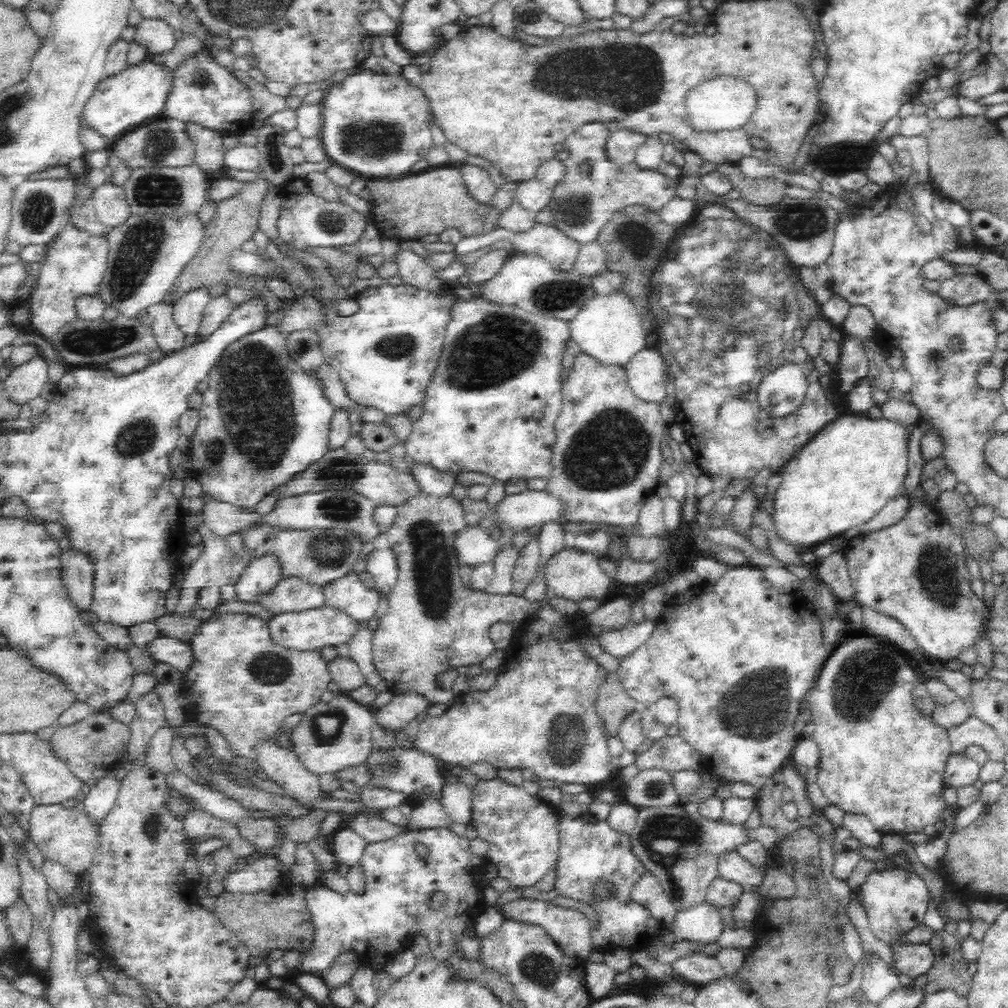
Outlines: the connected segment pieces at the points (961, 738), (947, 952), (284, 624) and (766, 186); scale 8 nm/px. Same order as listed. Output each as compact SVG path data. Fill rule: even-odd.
M970 714L968 720L960 726L949 729L947 735L951 754L963 754L968 746L976 744L988 754L989 759L1005 762L1007 754L1005 744L992 727L984 724L973 714Z
M944 930L937 931L929 944L935 962L927 972L925 992L953 990L960 998L966 998L973 976L968 973L968 963L963 959L961 944Z
M322 605L320 608L312 608L302 612L278 612L267 623L270 640L278 646L322 649L324 646L336 647L340 642L345 642L359 622L341 614L335 608Z
M715 162L714 170L727 176L732 189L740 192L742 199L751 204L770 208L780 203L787 194L784 192L785 183L778 179L753 179L742 174L738 163Z

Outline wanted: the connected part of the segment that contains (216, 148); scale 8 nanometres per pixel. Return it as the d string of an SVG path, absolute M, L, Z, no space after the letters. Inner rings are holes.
M188 119L183 121L183 129L194 143L195 163L208 177L219 176L217 170L224 166L221 132L200 121Z

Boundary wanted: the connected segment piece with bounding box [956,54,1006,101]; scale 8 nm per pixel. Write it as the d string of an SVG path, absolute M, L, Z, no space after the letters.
M988 54L987 65L989 68L985 73L970 76L962 82L959 81L956 84L956 95L978 101L1004 88L1002 84L1002 75L1006 71L1004 67L998 63L998 59L994 59L990 54Z

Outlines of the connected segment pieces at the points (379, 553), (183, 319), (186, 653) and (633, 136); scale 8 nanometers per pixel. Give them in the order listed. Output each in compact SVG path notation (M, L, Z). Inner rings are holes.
M375 548L366 556L366 572L374 578L374 588L382 595L396 580L396 559L391 548Z
M196 288L173 304L171 312L173 321L185 335L197 334L205 306L210 298L208 288Z
M159 637L147 646L154 653L154 661L164 662L174 666L183 674L194 662L194 649L190 641L178 637Z
M617 127L606 142L608 155L620 165L634 162L636 151L648 140L649 136L630 129Z

